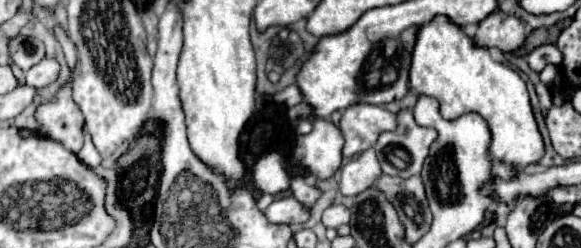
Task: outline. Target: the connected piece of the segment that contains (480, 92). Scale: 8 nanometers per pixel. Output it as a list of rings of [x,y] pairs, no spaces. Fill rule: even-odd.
[[[436,16],[418,32],[412,52],[410,88],[436,98],[446,120],[456,120],[468,112],[480,114],[492,132],[490,156],[494,160],[510,164],[520,172],[526,166],[538,164],[544,156],[542,134],[532,114],[524,80],[512,68],[492,60],[486,48],[476,48],[464,30],[444,16]]]

